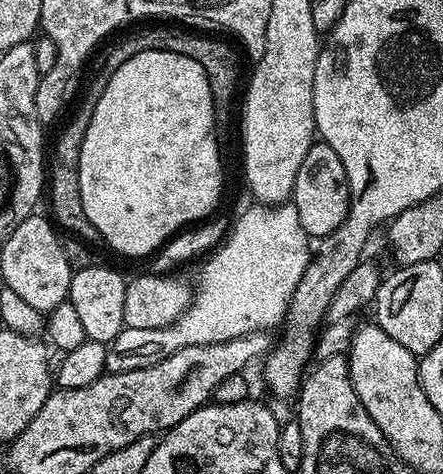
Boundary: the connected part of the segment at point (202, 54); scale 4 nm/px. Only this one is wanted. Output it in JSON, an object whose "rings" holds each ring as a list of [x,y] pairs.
{"rings":[[[167,26],[171,28],[147,28],[144,32],[139,32],[136,36],[131,36],[128,40],[123,40],[107,57],[104,58],[104,69],[110,70],[121,66],[121,62],[129,62],[129,58],[133,58],[133,54],[141,54],[145,50],[165,50],[173,54],[185,54],[185,58],[193,58],[193,62],[197,62],[201,66],[201,70],[205,70],[205,78],[209,78],[209,90],[215,99],[215,118],[216,121],[223,122],[231,116],[231,103],[235,100],[235,91],[240,91],[241,80],[239,84],[239,56],[226,44],[223,40],[214,40],[211,36],[198,36],[195,32],[178,32],[178,27]]]}

